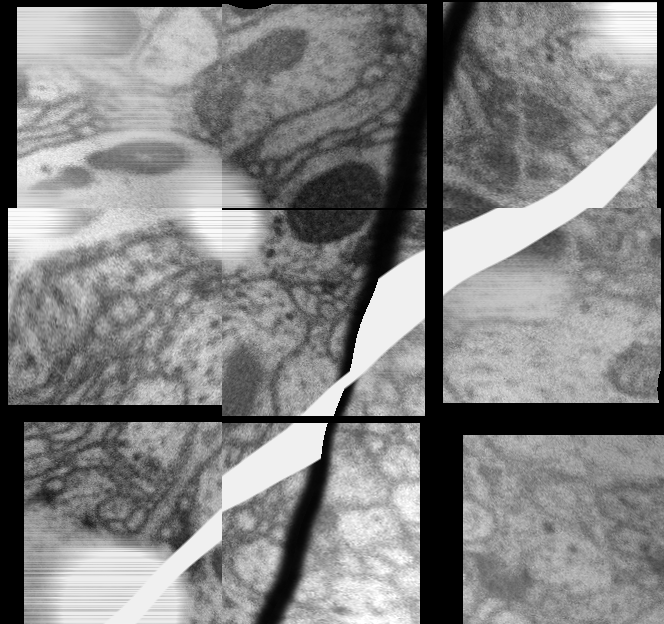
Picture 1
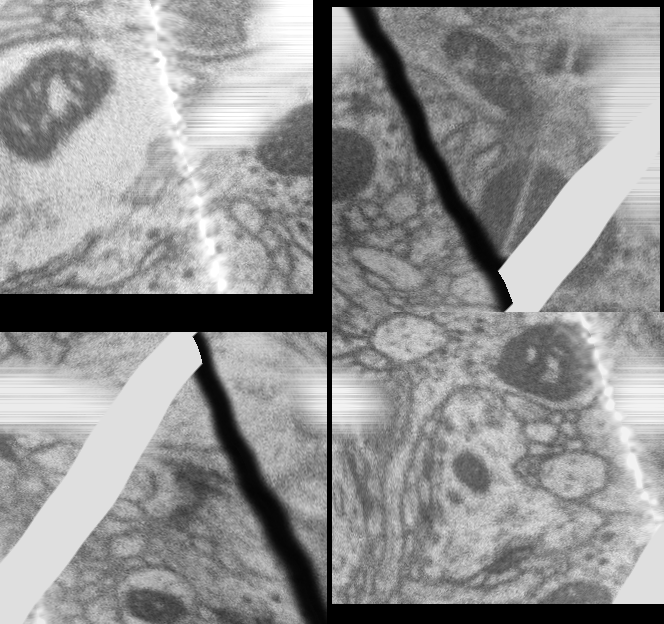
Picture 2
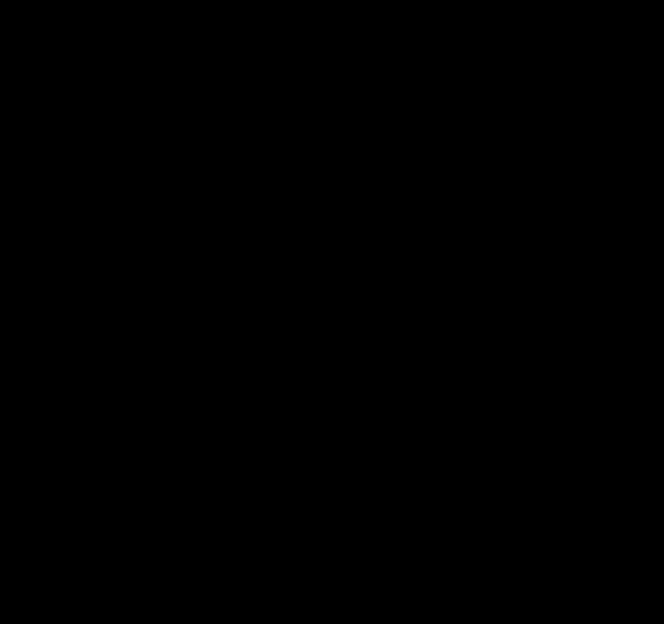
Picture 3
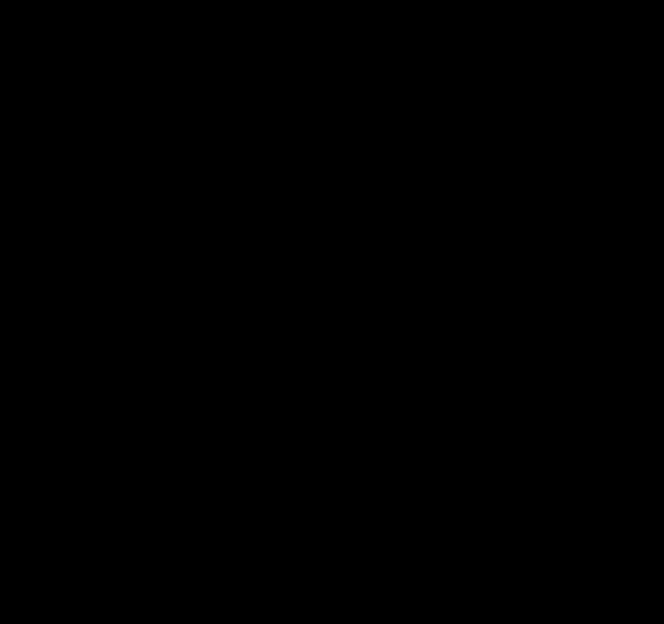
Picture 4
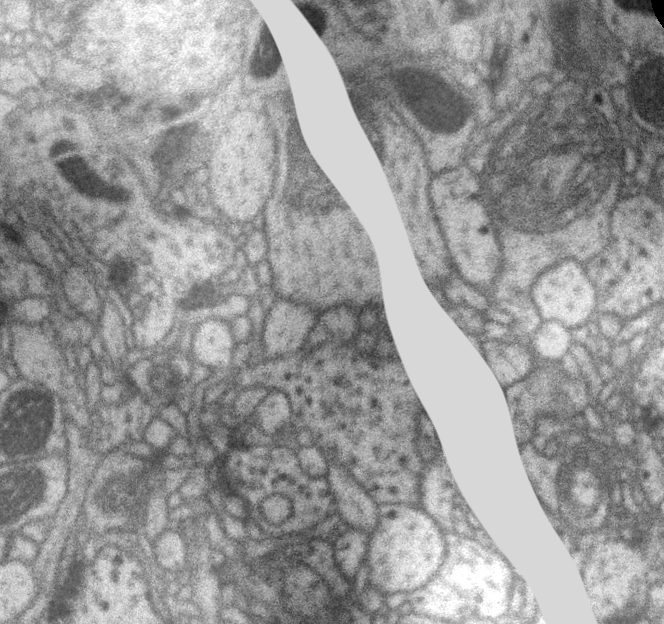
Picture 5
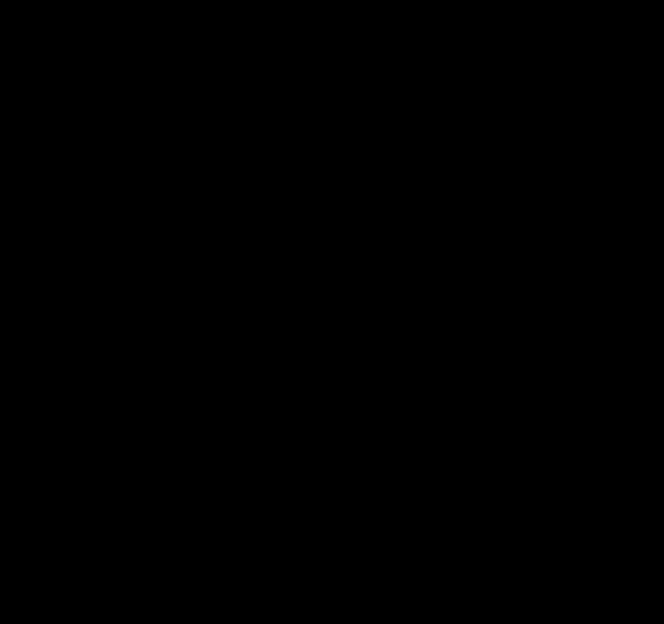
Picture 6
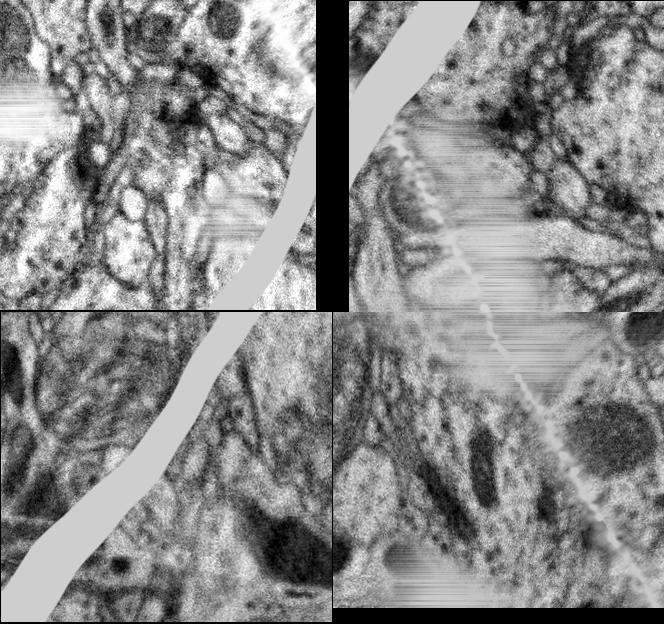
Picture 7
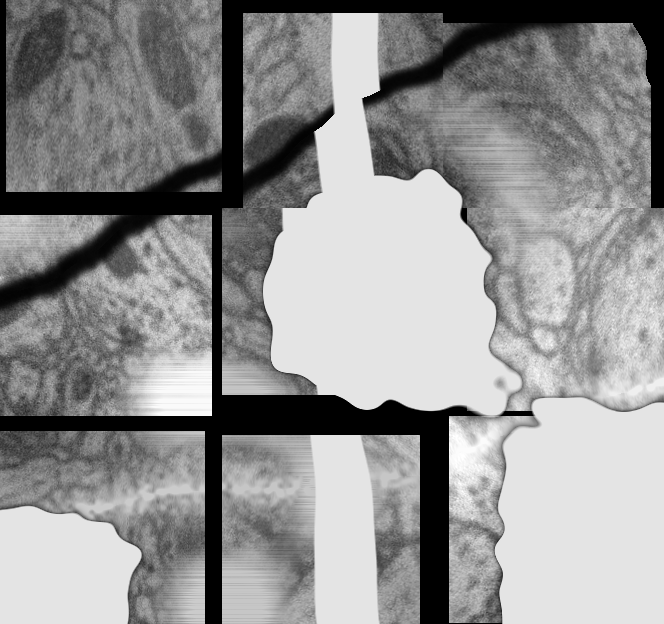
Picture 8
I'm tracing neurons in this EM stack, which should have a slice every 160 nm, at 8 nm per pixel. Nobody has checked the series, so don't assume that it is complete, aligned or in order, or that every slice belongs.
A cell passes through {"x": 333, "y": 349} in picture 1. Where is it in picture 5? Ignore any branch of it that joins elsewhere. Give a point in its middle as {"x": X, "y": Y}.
{"x": 284, "y": 329}

